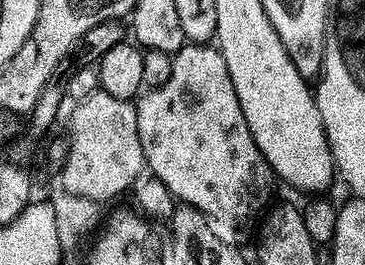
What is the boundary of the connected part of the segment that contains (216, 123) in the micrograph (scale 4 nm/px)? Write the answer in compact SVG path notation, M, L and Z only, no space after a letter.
M188 44L180 53L174 54L174 59L173 76L169 83L160 89L150 90L137 105L141 147L145 151L147 169L161 179L165 187L169 187L176 202L192 205L201 211L223 244L243 247L247 236L256 232L261 218L272 204L271 196L277 186L275 172L265 155L261 155L253 139L253 131L249 131L249 123L245 123L245 111L241 111L237 87L233 87L229 67L218 48L210 44Z

